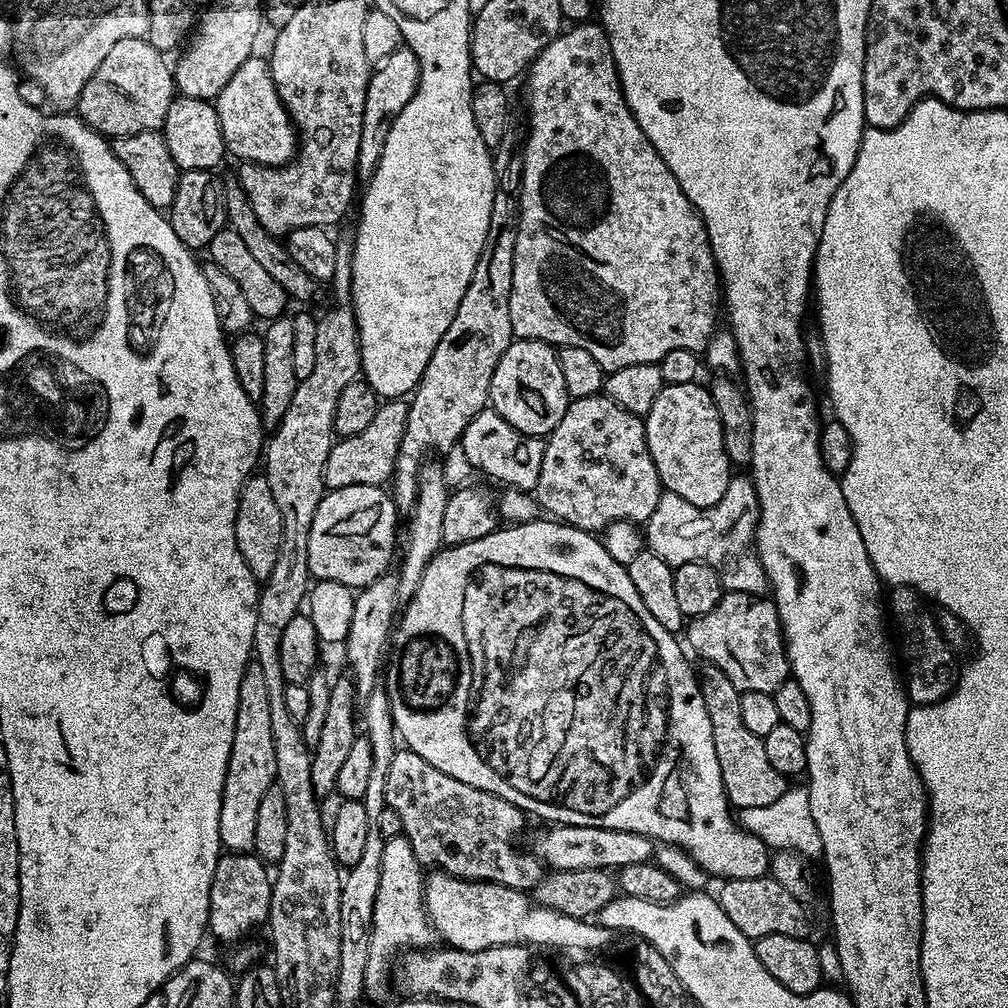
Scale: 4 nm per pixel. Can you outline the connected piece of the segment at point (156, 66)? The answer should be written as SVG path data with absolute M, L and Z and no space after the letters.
M122 38L102 58L102 66L94 70L90 82L82 88L75 111L101 136L125 136L163 129L177 91L173 69L168 66L165 53L159 52L147 38Z

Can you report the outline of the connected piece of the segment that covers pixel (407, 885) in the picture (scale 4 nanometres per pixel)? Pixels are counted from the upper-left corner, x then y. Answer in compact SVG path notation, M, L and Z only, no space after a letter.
M404 835L385 840L378 874L378 898L374 898L370 958L366 962L364 994L369 1001L382 999L388 988L390 992L390 977L398 954L405 950L426 948L433 943L434 929L428 919L428 909L424 906L425 879L422 865Z

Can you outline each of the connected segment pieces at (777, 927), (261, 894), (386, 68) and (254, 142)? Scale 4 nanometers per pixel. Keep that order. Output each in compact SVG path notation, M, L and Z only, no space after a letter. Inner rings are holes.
M771 875L755 876L745 880L724 880L721 883L718 899L720 908L746 934L748 939L756 941L766 934L790 934L790 938L805 938L809 935L812 924L808 921L805 905L790 890L778 886L778 882Z
M225 851L218 866L214 866L214 882L210 882L210 914L208 932L235 945L243 941L256 927L267 925L272 897L270 868L252 852ZM244 936L244 937L243 937ZM236 940L236 941L235 941Z
M401 46L390 54L390 58L371 69L366 86L366 106L362 110L362 142L358 142L356 170L361 181L371 180L378 162L382 158L382 146L386 146L386 134L394 118L414 98L420 81L420 63L407 46Z
M253 54L248 60L242 62L242 66L238 67L238 70L234 71L234 76L230 78L224 89L217 94L214 99L216 106L216 113L218 114L218 122L222 126L222 138L224 139L224 147L229 153L232 152L237 156L237 161L247 162L249 164L263 164L269 168L279 168L280 165L289 163L295 157L298 151L298 133L292 123L292 118L289 116L287 110L284 108L284 104L278 98L276 93L276 87L274 86L274 78L272 77L272 71L268 65L268 60L265 57L260 57L259 54Z

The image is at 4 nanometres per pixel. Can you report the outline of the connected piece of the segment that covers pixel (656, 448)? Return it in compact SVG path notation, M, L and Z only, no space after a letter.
M665 384L643 421L650 458L654 458L661 485L678 498L686 498L690 506L709 508L722 502L734 468L722 446L722 422L714 398L702 384Z

